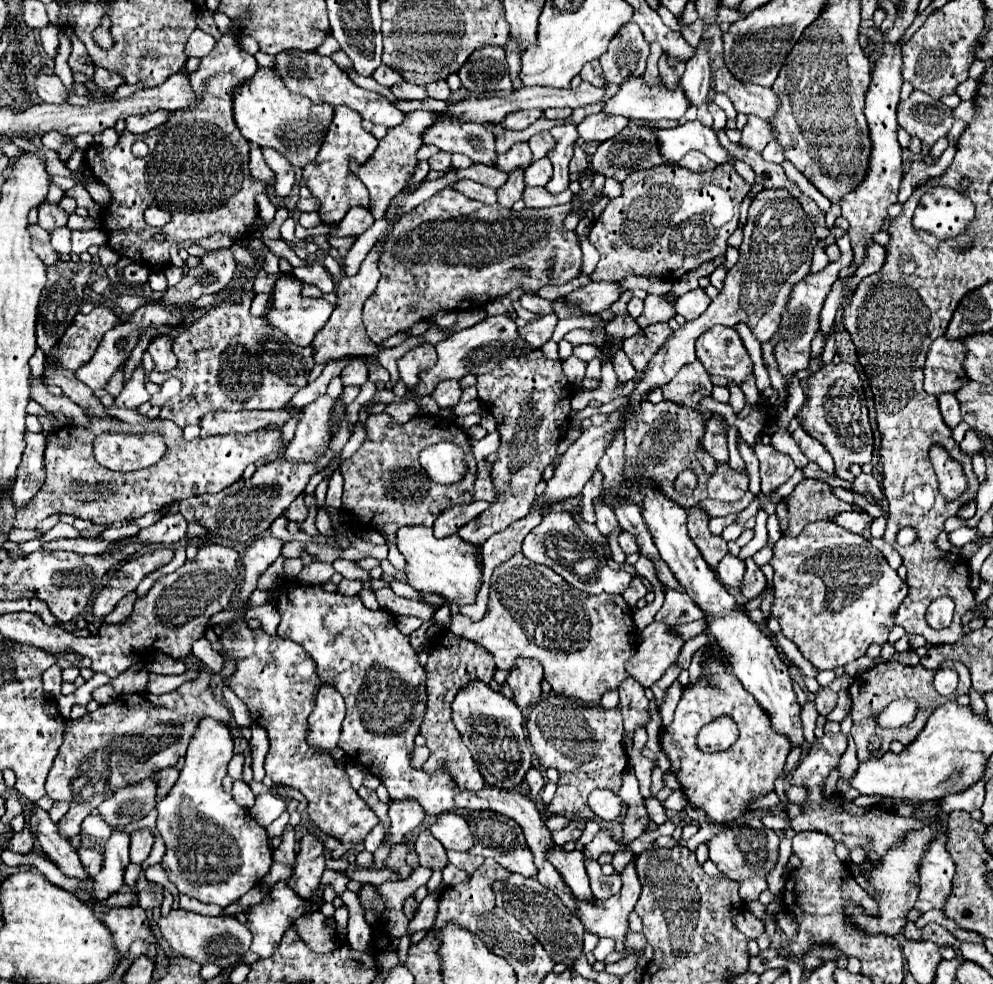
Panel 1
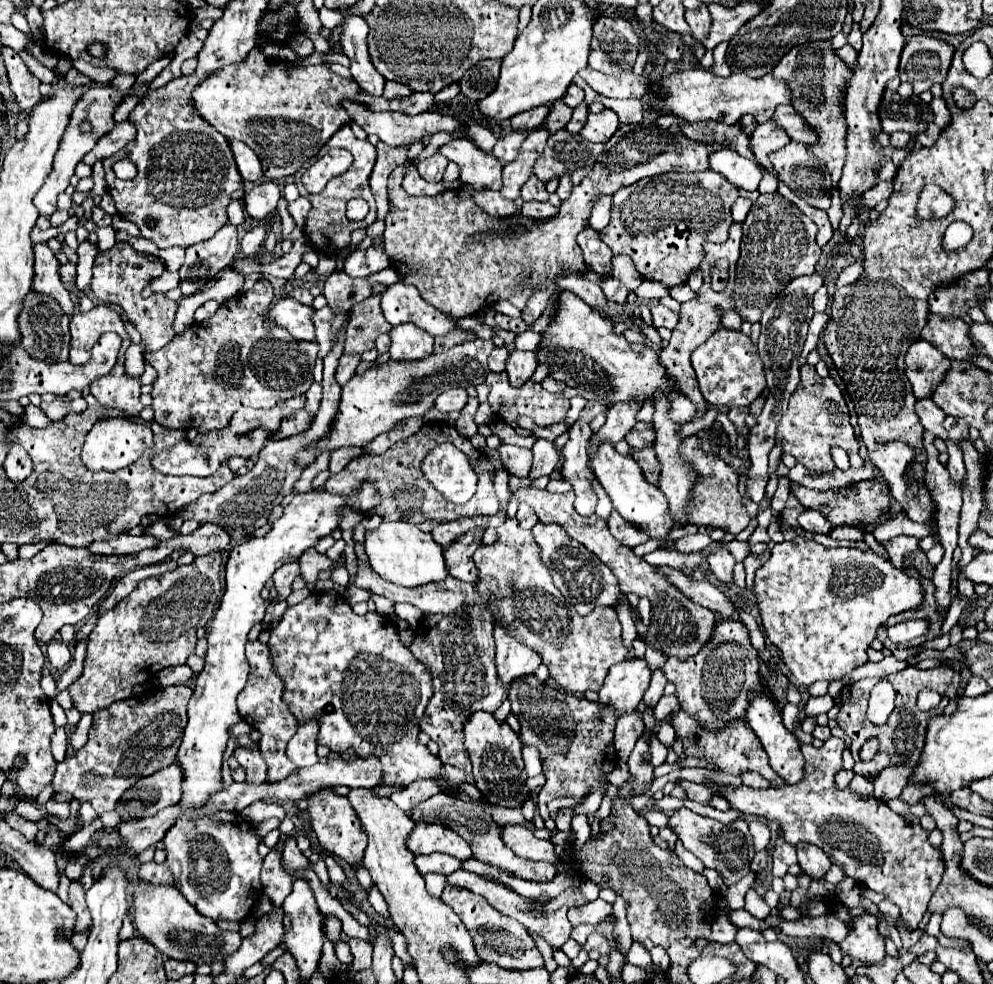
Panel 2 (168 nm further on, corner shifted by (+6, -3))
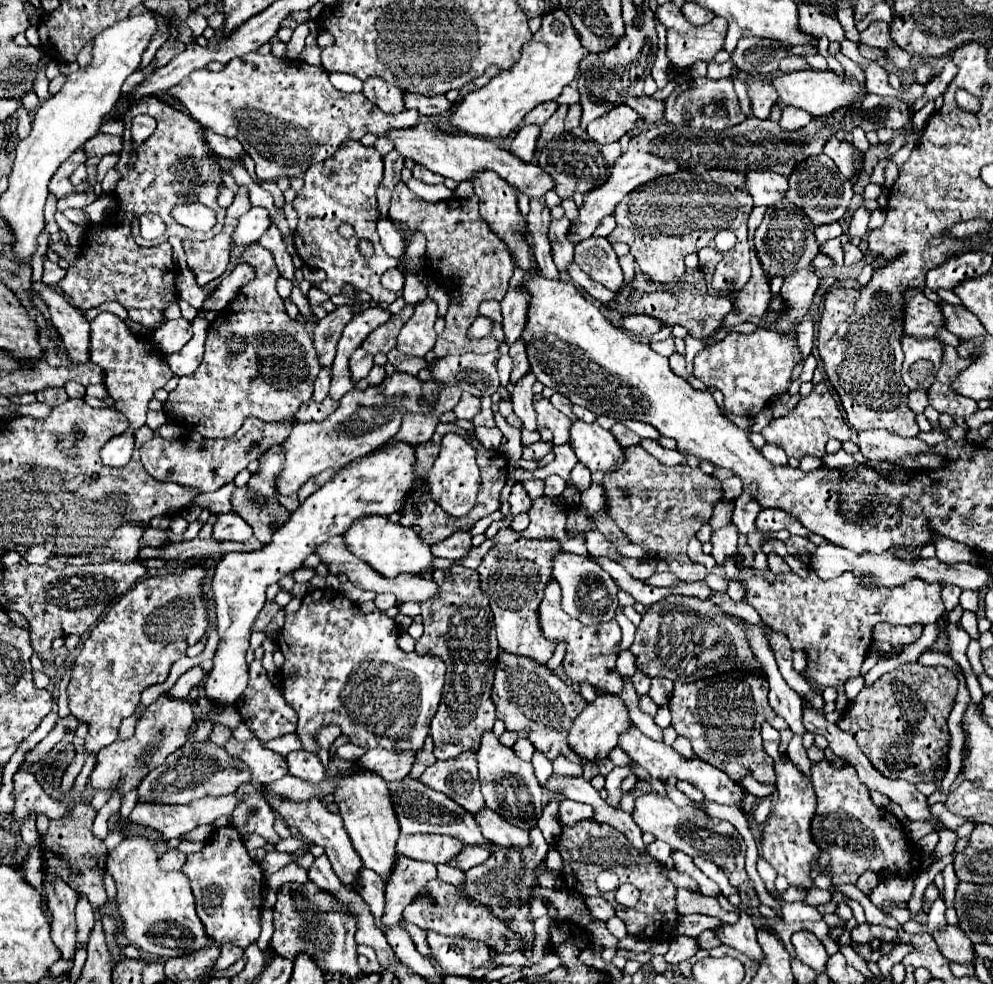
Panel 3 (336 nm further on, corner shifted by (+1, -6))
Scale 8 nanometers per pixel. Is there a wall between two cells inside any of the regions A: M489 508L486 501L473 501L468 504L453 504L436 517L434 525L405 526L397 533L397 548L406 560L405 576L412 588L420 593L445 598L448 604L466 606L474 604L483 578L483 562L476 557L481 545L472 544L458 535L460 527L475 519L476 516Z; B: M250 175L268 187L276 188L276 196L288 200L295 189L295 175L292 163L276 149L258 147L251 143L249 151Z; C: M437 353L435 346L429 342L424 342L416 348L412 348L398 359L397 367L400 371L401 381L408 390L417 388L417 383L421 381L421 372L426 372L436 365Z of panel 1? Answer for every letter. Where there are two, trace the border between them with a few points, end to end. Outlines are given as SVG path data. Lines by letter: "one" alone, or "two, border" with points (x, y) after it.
A: two, border (431, 527), (433, 534), (439, 537), (457, 533)
B: two, border (261, 147), (262, 157), (274, 175), (271, 187)
C: one

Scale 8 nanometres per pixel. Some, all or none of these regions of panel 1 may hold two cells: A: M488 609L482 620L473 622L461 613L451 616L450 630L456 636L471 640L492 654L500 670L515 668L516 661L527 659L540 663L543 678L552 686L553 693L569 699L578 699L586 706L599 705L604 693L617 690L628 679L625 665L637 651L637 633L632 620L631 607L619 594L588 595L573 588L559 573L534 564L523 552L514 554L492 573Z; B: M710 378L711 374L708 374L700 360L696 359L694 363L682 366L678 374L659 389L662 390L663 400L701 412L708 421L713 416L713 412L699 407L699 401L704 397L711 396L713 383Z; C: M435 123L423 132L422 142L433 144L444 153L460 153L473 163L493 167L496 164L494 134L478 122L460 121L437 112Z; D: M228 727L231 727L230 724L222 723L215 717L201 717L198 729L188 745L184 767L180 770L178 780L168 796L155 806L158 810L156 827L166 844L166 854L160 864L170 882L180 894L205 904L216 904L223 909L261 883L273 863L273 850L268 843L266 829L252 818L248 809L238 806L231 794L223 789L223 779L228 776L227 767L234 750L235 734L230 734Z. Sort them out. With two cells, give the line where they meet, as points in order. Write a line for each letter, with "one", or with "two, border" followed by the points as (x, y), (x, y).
A: one
B: one
C: one
D: one

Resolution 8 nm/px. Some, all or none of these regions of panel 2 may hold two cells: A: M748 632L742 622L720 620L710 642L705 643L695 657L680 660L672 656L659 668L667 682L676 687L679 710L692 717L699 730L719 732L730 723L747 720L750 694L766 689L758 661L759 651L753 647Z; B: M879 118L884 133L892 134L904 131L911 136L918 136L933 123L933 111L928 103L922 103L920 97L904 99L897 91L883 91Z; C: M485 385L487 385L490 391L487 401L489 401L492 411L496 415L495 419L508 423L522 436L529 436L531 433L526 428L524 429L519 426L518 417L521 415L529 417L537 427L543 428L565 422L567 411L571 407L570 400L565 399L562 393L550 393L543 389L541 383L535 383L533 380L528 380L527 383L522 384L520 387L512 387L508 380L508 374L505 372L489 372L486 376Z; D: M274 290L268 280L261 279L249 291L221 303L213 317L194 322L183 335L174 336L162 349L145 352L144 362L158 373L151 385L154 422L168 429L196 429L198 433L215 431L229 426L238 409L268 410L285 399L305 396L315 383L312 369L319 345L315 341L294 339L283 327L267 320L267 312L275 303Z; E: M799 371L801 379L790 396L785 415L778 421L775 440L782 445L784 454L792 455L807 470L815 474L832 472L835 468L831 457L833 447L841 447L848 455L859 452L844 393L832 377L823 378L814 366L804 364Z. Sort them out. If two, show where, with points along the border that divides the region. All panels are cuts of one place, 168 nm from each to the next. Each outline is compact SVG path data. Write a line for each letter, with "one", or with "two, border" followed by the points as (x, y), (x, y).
A: one
B: one
C: one
D: one
E: one

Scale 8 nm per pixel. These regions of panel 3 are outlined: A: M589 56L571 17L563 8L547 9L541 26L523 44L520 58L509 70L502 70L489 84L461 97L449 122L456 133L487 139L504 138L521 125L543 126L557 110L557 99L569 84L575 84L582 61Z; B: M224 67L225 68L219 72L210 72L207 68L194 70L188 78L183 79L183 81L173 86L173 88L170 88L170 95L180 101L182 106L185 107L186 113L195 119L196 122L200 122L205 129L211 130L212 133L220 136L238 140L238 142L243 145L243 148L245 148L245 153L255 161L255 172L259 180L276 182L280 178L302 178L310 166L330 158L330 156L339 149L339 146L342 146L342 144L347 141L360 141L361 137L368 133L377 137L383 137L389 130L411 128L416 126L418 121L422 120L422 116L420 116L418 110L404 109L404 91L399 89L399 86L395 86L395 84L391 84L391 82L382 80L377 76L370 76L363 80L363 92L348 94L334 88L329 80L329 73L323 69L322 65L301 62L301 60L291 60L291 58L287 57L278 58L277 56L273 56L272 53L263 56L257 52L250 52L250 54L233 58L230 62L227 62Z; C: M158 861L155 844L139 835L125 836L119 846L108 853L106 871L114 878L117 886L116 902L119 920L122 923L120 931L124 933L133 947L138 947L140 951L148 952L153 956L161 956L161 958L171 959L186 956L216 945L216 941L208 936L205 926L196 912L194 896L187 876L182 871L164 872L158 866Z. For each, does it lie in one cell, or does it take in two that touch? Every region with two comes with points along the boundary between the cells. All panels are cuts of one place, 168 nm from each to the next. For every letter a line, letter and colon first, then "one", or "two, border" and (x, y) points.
A: two, border (555, 101), (549, 100), (535, 105), (522, 118), (521, 121), (523, 123)
B: two, border (362, 93), (384, 111), (397, 113), (403, 109)
C: one

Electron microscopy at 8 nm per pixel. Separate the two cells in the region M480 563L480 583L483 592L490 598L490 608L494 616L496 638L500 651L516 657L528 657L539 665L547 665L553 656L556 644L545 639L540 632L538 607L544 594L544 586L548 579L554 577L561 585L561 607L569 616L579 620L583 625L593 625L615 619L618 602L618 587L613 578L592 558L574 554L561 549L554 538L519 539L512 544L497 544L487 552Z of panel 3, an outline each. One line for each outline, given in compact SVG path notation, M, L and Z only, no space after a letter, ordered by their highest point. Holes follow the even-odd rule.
M554 538L519 539L512 544L497 544L487 552L480 563L480 583L490 598L494 616L496 638L500 651L516 657L528 657L539 665L547 665L556 644L545 639L540 632L538 607L544 586L552 577L552 559L561 545Z
M561 549L552 559L552 577L561 585L561 607L569 616L579 620L583 625L593 625L615 619L615 610L620 604L618 587L598 562Z

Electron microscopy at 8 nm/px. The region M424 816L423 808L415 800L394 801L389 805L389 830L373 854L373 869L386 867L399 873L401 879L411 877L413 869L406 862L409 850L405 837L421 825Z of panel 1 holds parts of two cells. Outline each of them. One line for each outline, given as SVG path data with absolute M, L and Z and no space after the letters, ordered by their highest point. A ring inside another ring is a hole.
M415 800L394 801L389 805L389 830L373 854L373 869L385 868L385 860L389 858L389 853L396 845L406 842L406 835L421 825L424 816L423 808Z
M401 843L393 848L392 852L389 853L389 858L385 860L385 867L399 873L401 879L408 879L413 871L406 862L407 854L409 854L408 847L405 843Z

